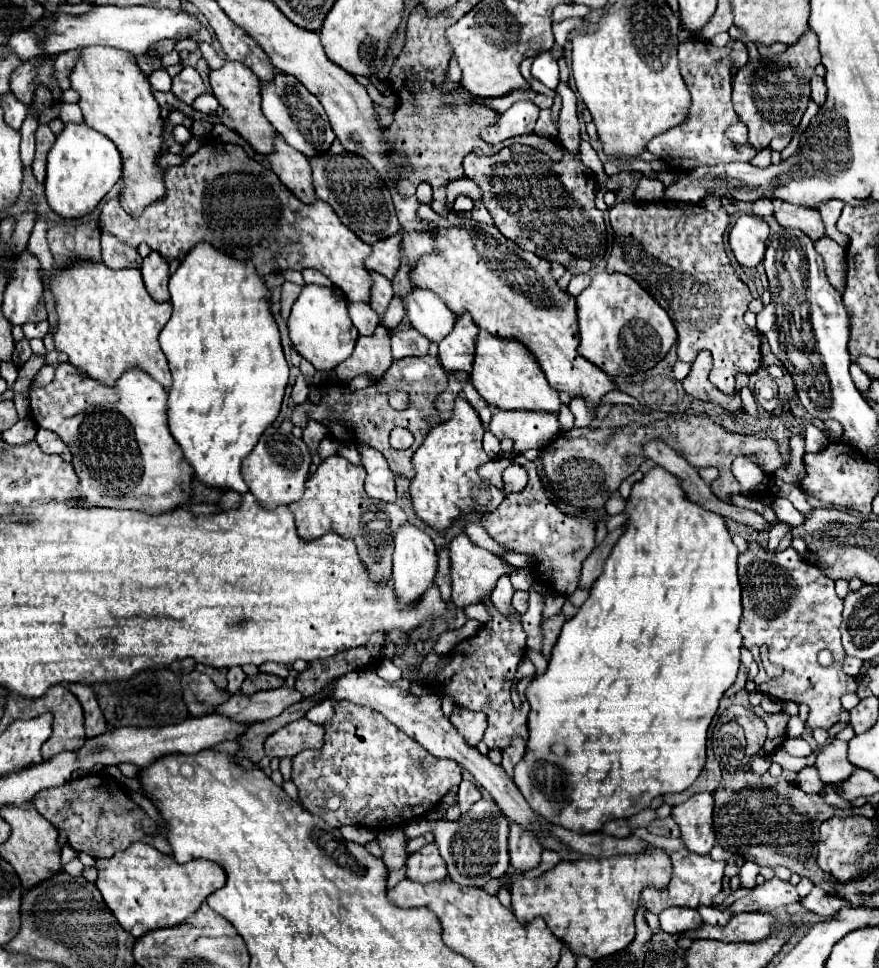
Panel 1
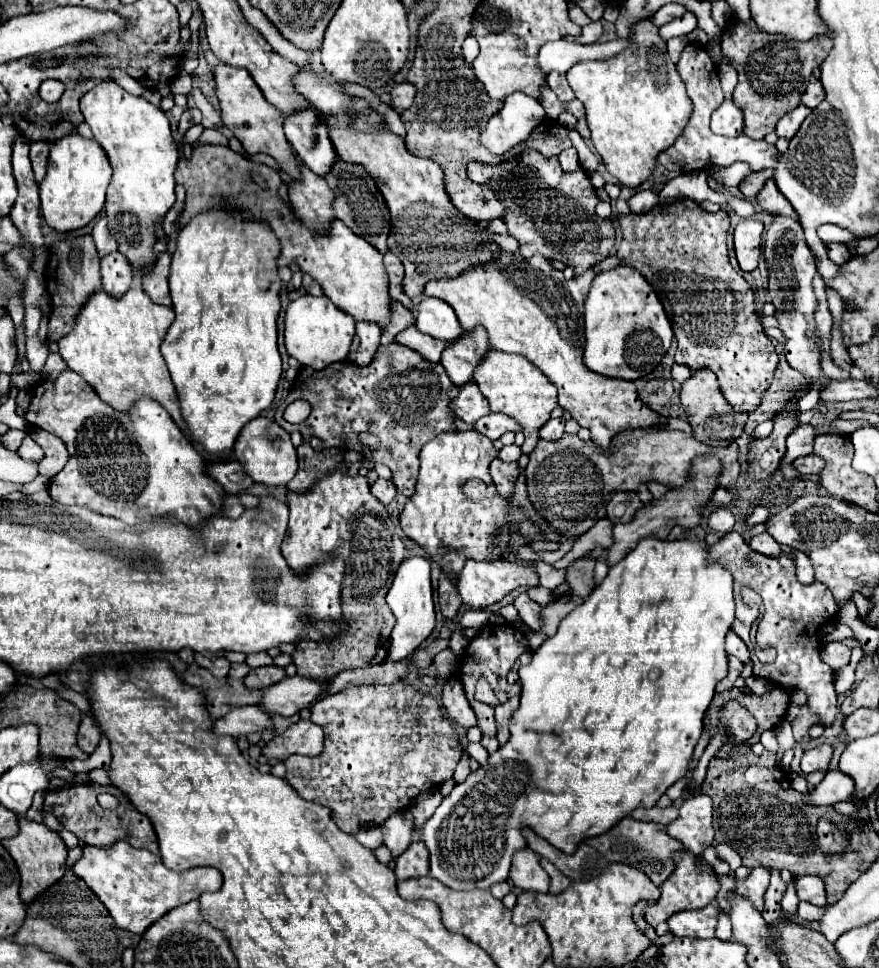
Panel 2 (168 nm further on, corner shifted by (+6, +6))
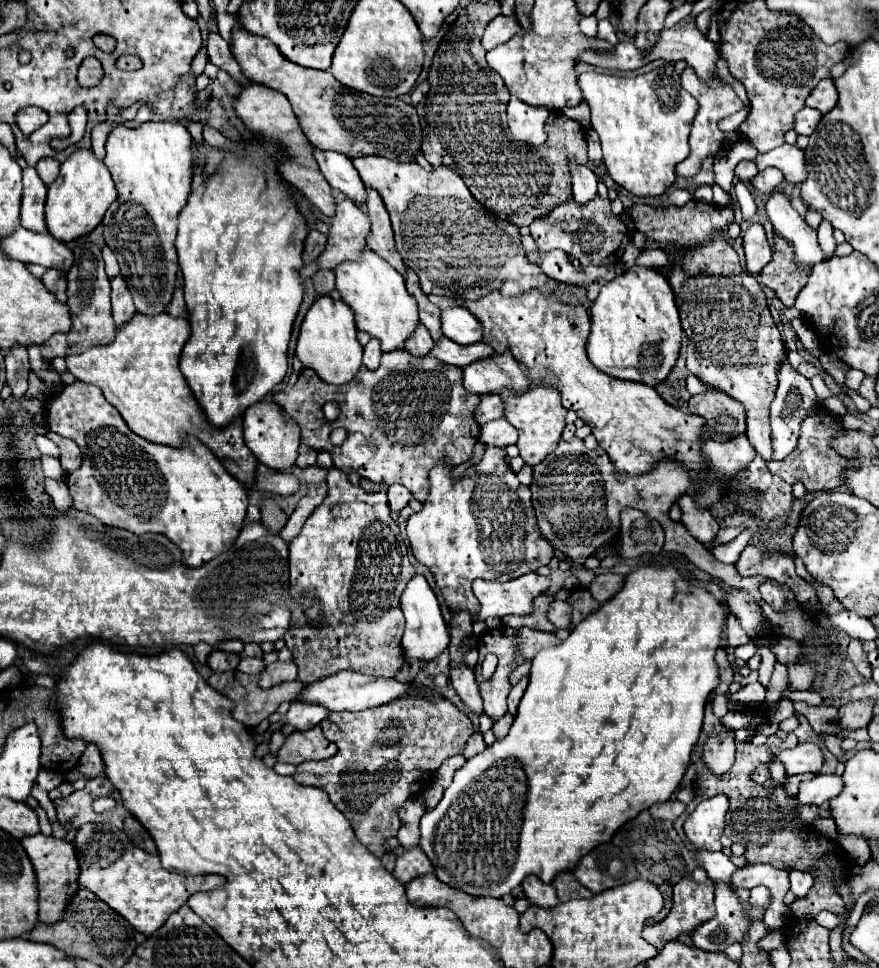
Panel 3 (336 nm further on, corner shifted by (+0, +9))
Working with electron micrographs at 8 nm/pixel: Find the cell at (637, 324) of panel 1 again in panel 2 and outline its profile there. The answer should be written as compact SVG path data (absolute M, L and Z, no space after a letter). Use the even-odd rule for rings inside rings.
M614 267L594 277L584 303L584 365L600 375L638 379L650 373L672 345L670 321L646 279L630 267Z

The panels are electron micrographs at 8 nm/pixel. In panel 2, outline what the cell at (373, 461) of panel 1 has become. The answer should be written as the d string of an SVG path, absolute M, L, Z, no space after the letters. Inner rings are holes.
M382 477L370 487L370 491L372 491L372 495L378 497L384 505L388 505L388 503L394 499L394 495L396 495L396 487L394 487L394 483L388 481L388 479L382 479Z

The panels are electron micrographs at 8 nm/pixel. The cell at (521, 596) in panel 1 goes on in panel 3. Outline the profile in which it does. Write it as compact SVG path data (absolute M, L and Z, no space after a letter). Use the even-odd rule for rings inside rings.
M554 602L550 606L550 612L548 612L548 618L550 622L556 626L556 628L570 628L572 626L572 606L568 602Z

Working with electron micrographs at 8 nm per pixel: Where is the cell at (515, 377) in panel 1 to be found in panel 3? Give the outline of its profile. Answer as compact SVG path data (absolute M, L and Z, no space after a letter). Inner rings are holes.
M534 386L520 396L512 390L502 390L500 396L506 402L506 420L510 420L520 434L516 446L524 464L540 464L540 460L544 460L548 454L556 450L556 444L560 442L562 432L566 428L566 408L560 402L560 392L552 386Z

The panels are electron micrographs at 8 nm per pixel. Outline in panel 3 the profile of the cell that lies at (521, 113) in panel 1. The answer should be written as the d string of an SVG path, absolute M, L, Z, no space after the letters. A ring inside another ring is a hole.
M516 96L510 98L508 102L508 128L518 142L526 142L532 146L540 146L546 142L546 118L548 118L546 108L532 108L518 100Z

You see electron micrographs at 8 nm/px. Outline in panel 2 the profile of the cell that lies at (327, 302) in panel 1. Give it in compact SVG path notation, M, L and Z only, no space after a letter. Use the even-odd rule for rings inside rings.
M302 295L292 301L284 317L284 345L286 351L298 359L302 365L312 369L324 369L334 361L344 361L348 357L354 339L354 319L338 309L326 295Z

